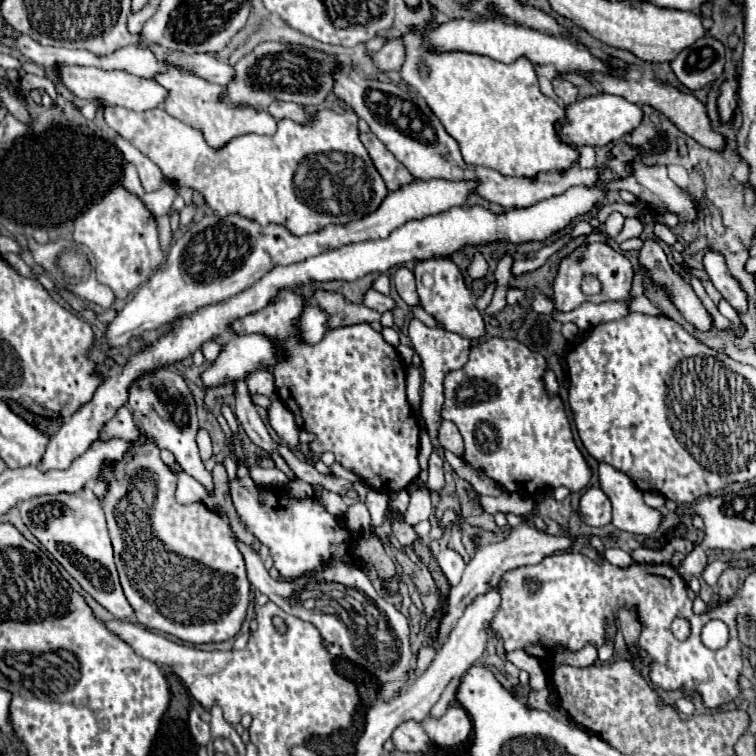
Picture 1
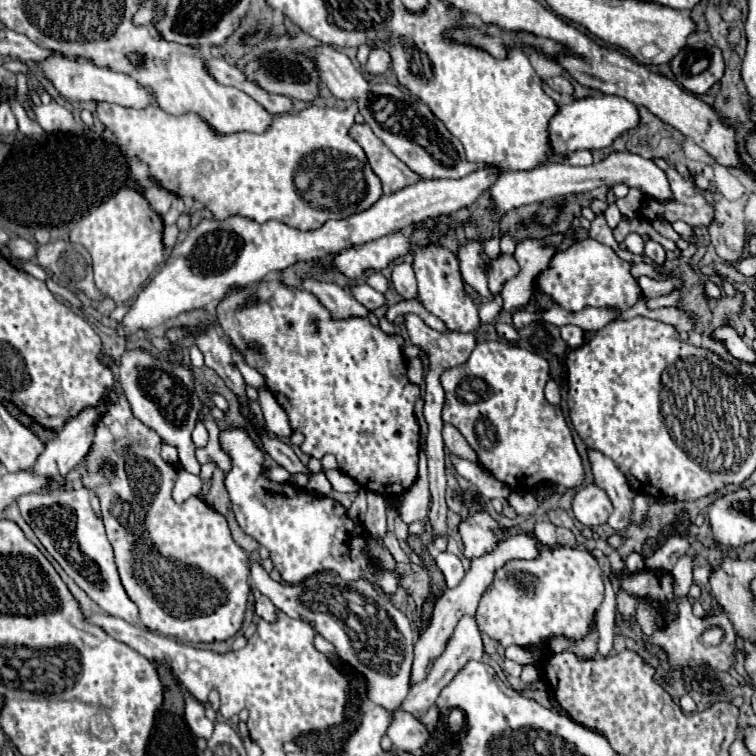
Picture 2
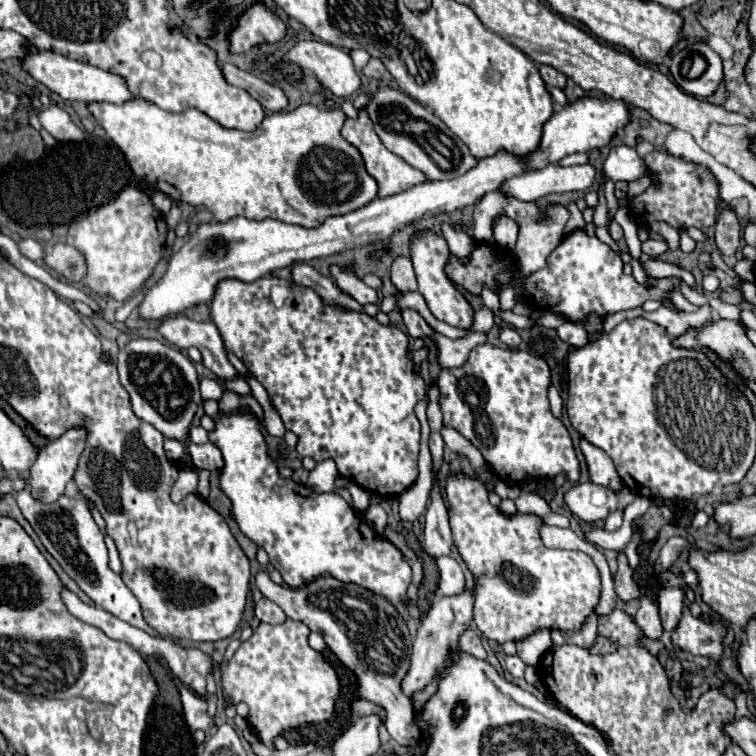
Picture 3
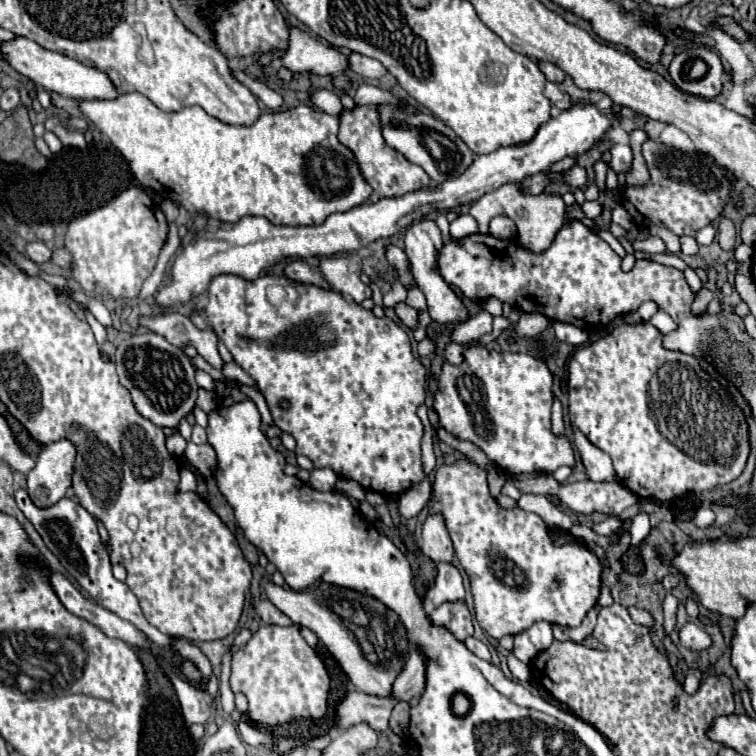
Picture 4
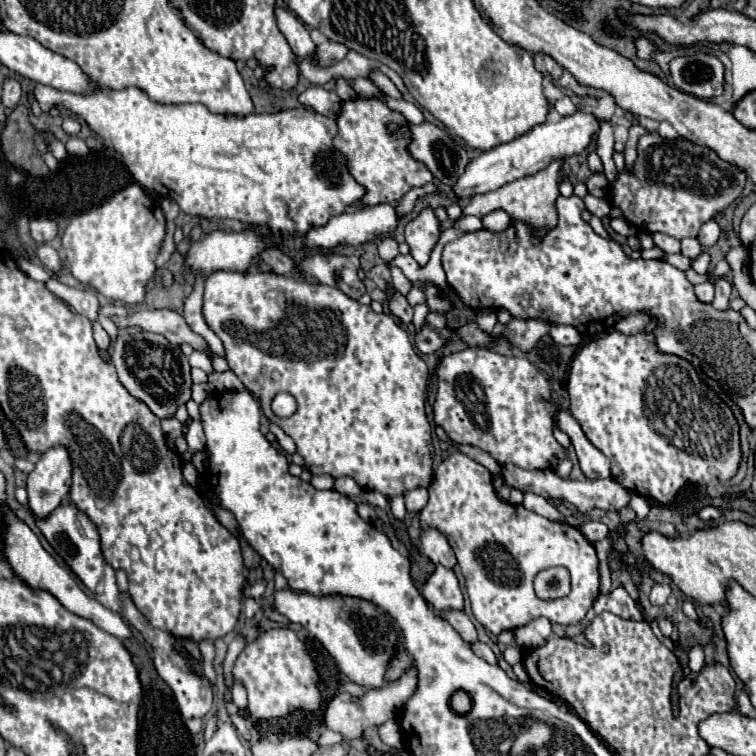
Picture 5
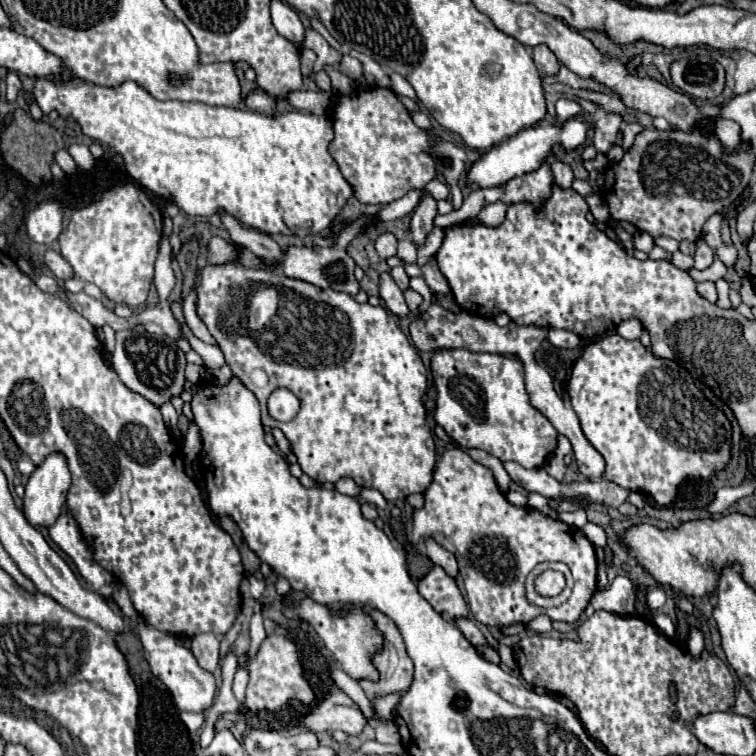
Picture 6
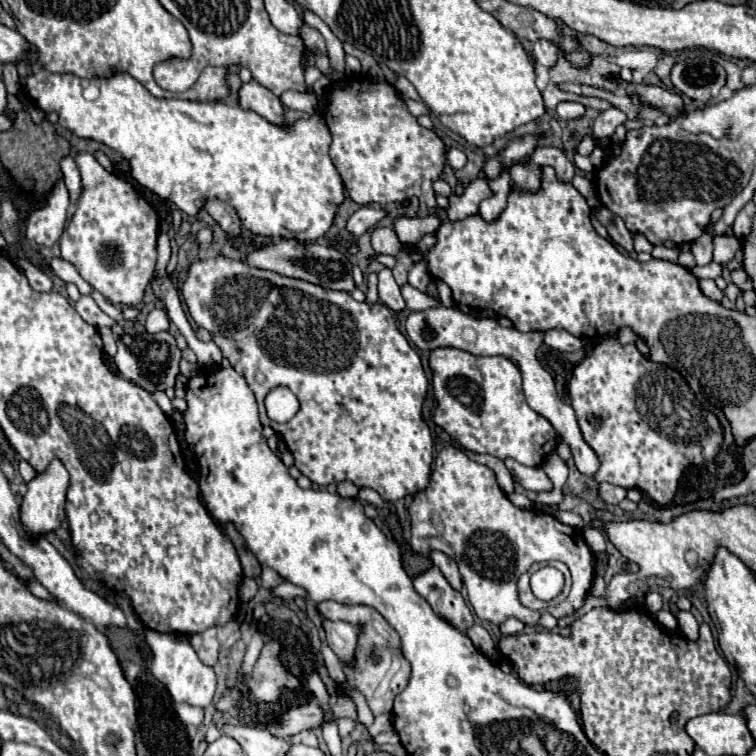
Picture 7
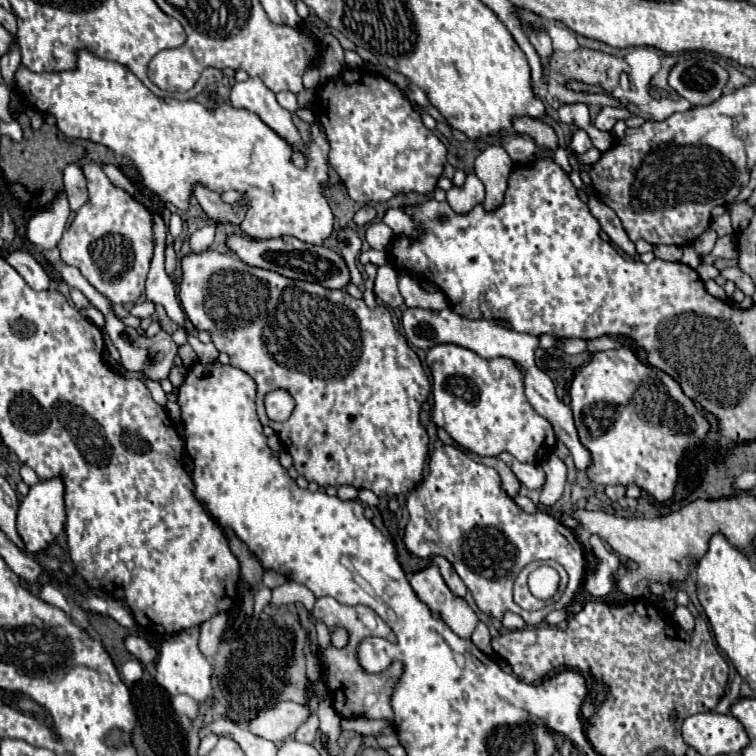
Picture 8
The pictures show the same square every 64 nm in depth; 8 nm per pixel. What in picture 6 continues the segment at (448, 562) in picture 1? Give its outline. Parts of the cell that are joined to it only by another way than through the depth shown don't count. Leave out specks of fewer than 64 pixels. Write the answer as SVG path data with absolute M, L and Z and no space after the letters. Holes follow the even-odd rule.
M434 566L418 582L418 592L446 620L456 622L458 618L468 618L468 606L460 594L456 582L440 566Z

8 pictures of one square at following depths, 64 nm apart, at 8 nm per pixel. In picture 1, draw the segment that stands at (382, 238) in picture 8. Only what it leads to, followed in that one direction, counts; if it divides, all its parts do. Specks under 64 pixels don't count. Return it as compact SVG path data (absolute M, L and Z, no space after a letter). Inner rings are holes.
M400 266L394 274L394 284L396 290L400 294L400 298L408 304L408 306L416 306L418 304L418 294L416 294L416 282L414 282L414 274L412 270L408 270L406 266Z

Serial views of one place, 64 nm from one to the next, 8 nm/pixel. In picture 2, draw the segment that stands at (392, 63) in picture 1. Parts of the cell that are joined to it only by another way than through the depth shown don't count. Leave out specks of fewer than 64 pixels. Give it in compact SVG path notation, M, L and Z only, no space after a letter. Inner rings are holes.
M372 50L368 64L366 64L366 72L370 72L372 76L380 76L390 68L390 56L384 50Z

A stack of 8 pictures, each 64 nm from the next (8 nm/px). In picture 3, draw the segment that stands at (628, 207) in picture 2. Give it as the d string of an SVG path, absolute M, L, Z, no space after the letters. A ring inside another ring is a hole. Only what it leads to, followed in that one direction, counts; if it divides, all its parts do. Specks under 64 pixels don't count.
M642 176L642 178L634 180L634 182L630 182L630 184L628 184L628 200L630 200L632 196L644 192L648 186L650 186L650 178L648 178L648 176Z

